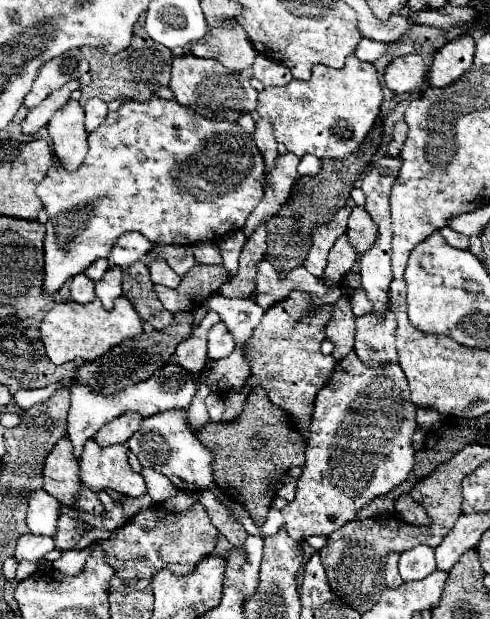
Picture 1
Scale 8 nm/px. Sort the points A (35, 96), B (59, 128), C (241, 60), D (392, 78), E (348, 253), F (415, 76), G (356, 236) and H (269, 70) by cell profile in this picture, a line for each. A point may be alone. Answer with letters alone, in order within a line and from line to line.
A
B
C
D F
E
G
H

